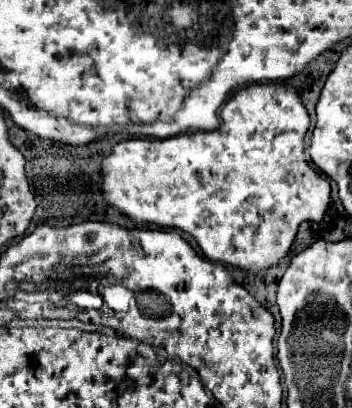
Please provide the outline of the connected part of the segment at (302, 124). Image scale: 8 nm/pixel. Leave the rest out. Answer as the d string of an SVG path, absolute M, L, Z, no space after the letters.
M249 85L249 87L243 87L221 109L221 121L223 121L223 125L219 125L213 131L191 131L191 133L183 133L177 137L169 137L169 139L121 141L113 149L113 153L103 159L103 195L105 195L105 201L109 205L117 207L119 211L129 215L131 219L157 223L163 227L177 227L177 229L193 235L207 259L219 261L219 263L229 263L229 265L241 267L245 271L257 273L257 271L263 271L263 269L275 265L289 251L289 247L297 235L299 223L321 221L321 217L329 205L329 181L321 179L321 175L309 167L309 161L305 155L305 135L309 129L309 115L301 103L299 93L293 87L289 87L289 85Z

